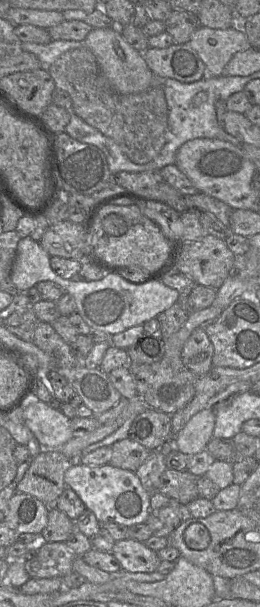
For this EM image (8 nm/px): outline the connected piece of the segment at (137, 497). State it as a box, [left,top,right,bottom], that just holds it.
[64,461,151,527]

